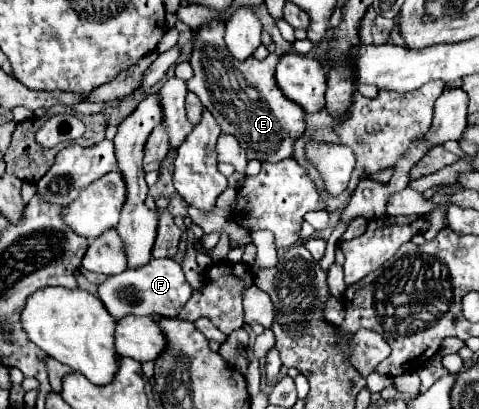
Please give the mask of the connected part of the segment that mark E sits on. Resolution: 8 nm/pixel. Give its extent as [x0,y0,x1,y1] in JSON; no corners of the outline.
[187,20,305,162]

